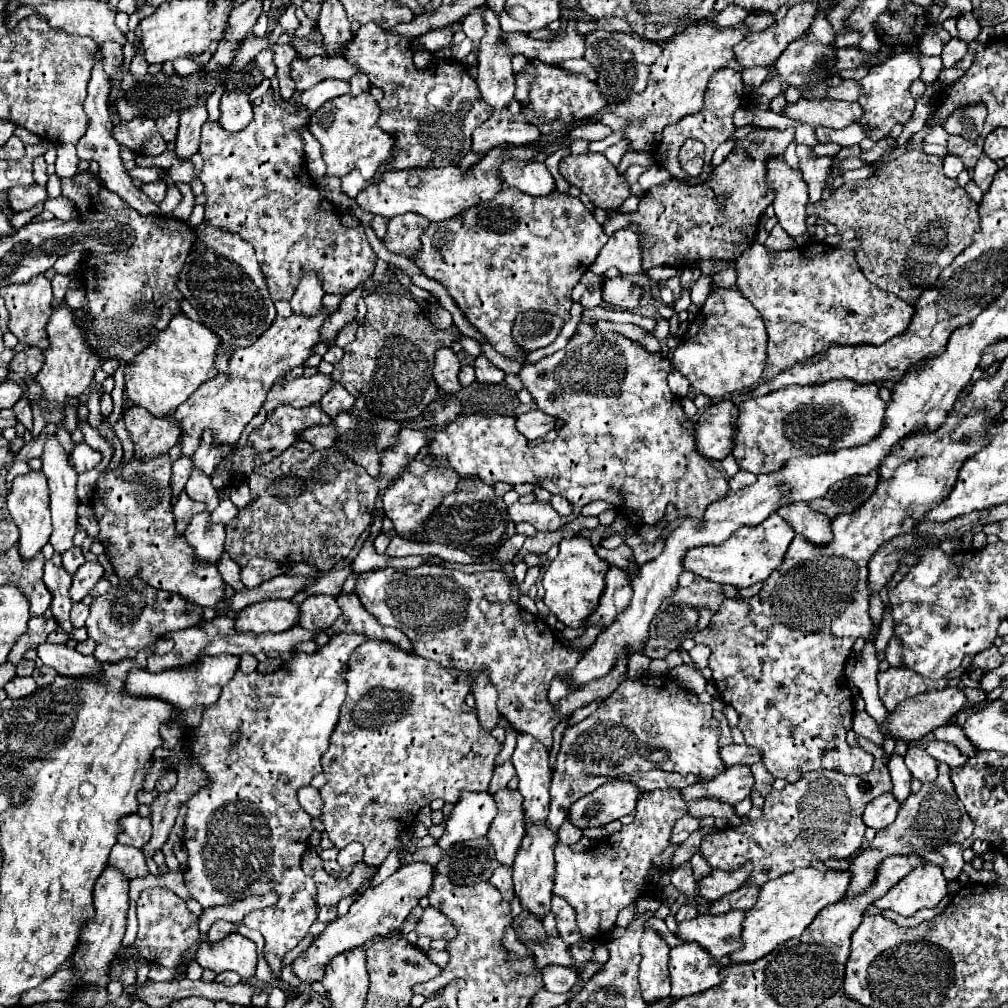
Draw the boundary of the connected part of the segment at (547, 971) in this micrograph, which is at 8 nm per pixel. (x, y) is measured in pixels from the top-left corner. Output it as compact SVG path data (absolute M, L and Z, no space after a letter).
M545 966L543 968L543 984L549 992L569 992L577 982L577 972L573 968L565 968L565 966Z

